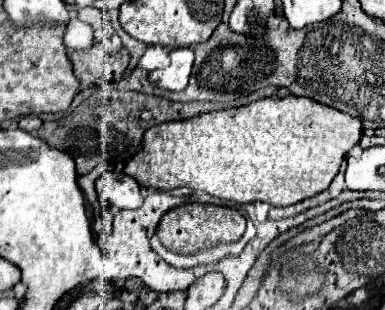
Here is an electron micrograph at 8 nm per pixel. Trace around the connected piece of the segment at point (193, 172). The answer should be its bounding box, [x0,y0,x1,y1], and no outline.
[124,96,362,206]

